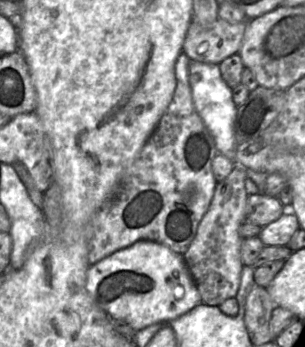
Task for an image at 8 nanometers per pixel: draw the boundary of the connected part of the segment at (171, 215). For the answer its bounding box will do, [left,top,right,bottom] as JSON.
[88,53,218,265]

